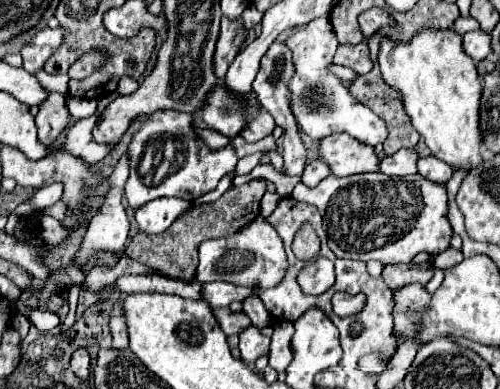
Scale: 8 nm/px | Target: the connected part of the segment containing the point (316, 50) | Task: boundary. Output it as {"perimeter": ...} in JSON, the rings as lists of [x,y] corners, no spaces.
{"perimeter":[[[329,17],[313,19],[305,27],[301,27],[295,35],[291,35],[287,39],[287,45],[293,51],[293,61],[295,61],[295,75],[289,87],[293,93],[291,109],[295,113],[299,129],[315,141],[317,137],[327,137],[331,133],[349,133],[353,139],[367,145],[383,143],[387,137],[385,123],[369,107],[361,105],[355,97],[351,97],[349,89],[341,83],[339,77],[327,71],[327,65],[333,61],[335,49],[339,45],[333,27],[329,23]]]}

